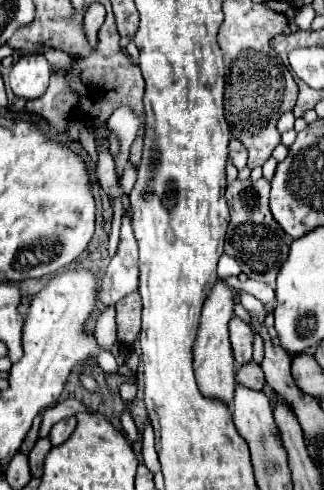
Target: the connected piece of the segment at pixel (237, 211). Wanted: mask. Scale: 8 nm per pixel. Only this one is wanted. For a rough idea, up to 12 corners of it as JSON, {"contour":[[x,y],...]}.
{"contour":[[237,178],[225,254],[273,284],[293,238],[269,210],[269,182]]}

